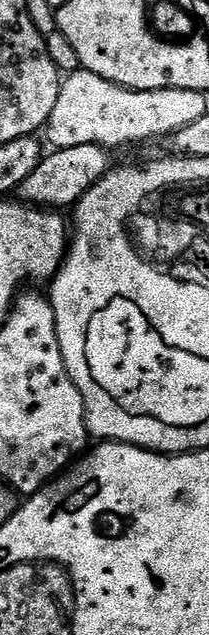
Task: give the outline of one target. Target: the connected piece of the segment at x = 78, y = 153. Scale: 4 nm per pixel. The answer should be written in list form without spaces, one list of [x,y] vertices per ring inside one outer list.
[[[79,144],[78,146],[62,145],[60,149],[54,154],[46,153],[42,157],[39,168],[35,168],[35,172],[31,172],[27,180],[23,180],[19,191],[20,201],[30,206],[39,206],[58,212],[64,211],[66,209],[64,206],[76,207],[82,196],[111,169],[110,151],[106,147]]]

